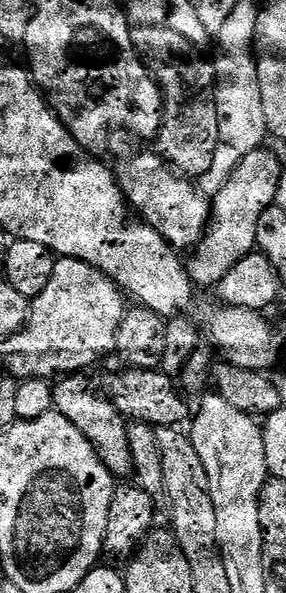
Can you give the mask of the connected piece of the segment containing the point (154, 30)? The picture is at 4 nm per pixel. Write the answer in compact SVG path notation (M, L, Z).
M167 24L162 26L137 26L132 31L132 43L143 60L148 71L160 86L164 95L164 122L155 136L154 145L161 158L181 176L199 180L209 171L213 163L214 152L218 143L218 111L213 102L213 90L216 86L216 76L213 63L203 58L201 51L186 36L178 36Z

